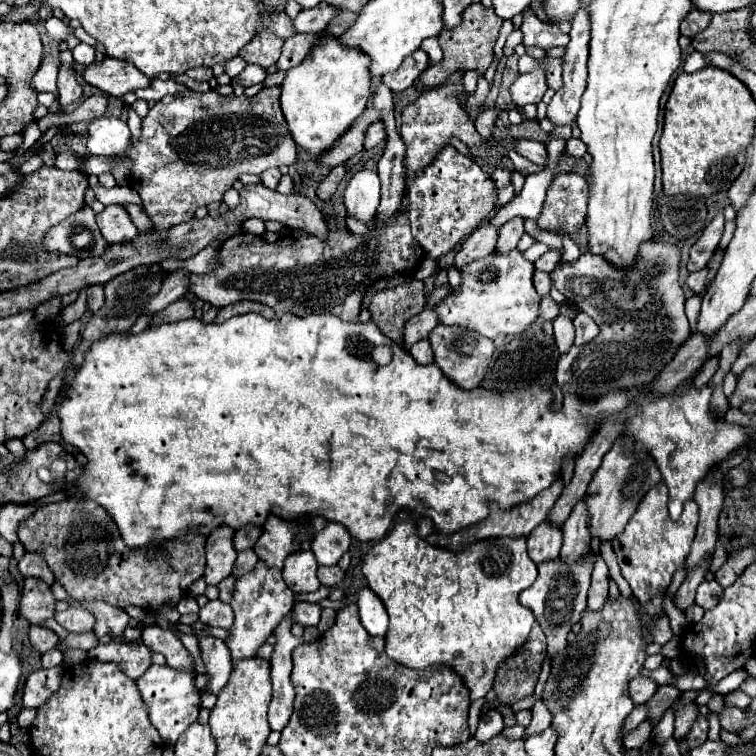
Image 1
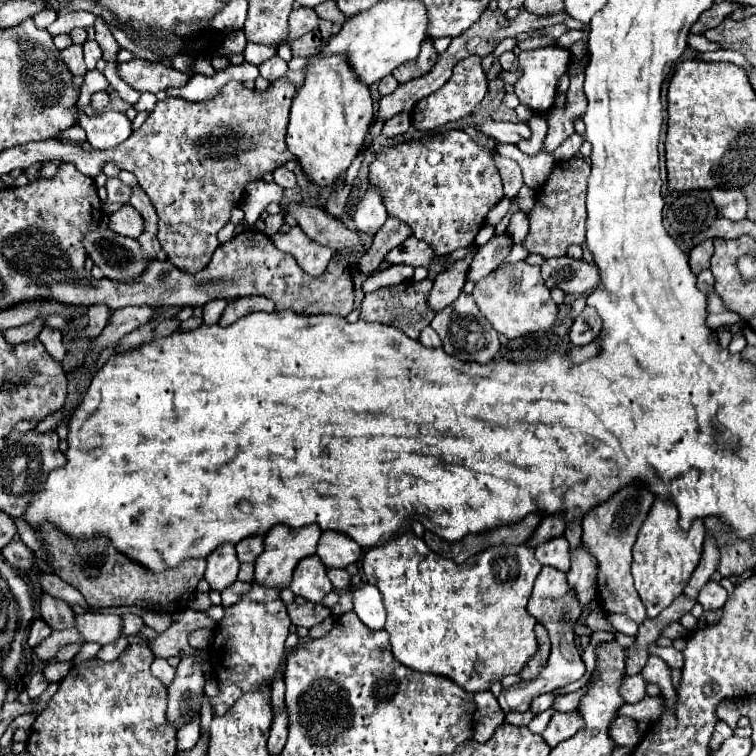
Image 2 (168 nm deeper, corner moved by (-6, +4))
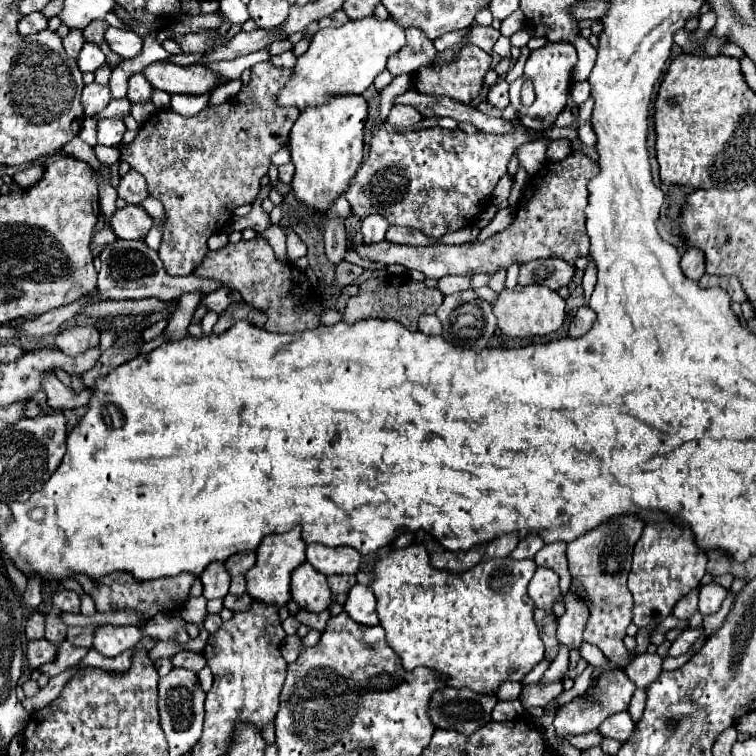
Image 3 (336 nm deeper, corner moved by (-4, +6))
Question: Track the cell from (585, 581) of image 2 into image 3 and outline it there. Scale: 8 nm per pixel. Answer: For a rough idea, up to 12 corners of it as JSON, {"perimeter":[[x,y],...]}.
{"perimeter":[[565,595],[557,639],[569,651],[581,647],[587,609],[575,595]]}

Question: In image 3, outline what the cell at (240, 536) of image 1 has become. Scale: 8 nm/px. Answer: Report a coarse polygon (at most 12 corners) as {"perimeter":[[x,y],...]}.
{"perimeter":[[237,553],[225,561],[231,577],[255,565],[255,553]]}

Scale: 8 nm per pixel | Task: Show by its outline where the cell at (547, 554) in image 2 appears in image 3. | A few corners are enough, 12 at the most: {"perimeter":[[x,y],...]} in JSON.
{"perimeter":[[565,543],[543,545],[535,563],[559,575],[563,595],[569,591]]}

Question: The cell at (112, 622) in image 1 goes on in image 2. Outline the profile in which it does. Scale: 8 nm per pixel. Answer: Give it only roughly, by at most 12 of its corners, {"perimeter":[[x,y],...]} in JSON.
{"perimeter":[[121,615],[125,637],[139,633],[139,615]]}

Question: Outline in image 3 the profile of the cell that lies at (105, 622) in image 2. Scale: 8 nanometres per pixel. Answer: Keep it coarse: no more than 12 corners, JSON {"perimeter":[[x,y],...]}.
{"perimeter":[[103,625],[93,647],[105,657],[133,649],[143,633],[137,625]]}

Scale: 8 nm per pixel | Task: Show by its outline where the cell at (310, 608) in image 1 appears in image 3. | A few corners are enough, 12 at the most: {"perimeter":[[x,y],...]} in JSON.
{"perimeter":[[305,609],[295,615],[299,623],[323,631],[329,611],[311,613]]}

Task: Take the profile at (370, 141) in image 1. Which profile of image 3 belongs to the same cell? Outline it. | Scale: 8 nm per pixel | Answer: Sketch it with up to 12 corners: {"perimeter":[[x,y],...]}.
{"perimeter":[[397,105],[387,117],[393,129],[409,129],[423,119],[417,109]]}

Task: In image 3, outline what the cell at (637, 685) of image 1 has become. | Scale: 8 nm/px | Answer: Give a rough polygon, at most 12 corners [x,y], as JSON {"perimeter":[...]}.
{"perimeter":[[601,671],[595,693],[557,709],[557,735],[595,731],[629,707],[635,685]]}

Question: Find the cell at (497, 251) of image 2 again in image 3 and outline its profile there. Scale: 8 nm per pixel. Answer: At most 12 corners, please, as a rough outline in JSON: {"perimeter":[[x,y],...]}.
{"perimeter":[[449,275],[437,281],[443,295],[469,289],[471,277]]}

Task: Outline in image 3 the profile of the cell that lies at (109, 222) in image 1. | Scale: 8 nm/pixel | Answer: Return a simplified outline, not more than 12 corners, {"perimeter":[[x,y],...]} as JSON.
{"perimeter":[[139,205],[111,217],[119,239],[143,239],[153,219]]}

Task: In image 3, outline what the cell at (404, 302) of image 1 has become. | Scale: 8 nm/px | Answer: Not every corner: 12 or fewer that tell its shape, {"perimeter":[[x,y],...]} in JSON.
{"perimeter":[[405,275],[371,277],[349,297],[345,323],[417,319],[443,303],[439,289]]}

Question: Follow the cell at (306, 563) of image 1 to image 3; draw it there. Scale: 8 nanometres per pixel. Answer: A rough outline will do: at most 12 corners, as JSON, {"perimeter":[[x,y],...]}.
{"perimeter":[[309,563],[291,577],[291,599],[307,611],[331,605],[327,577]]}

